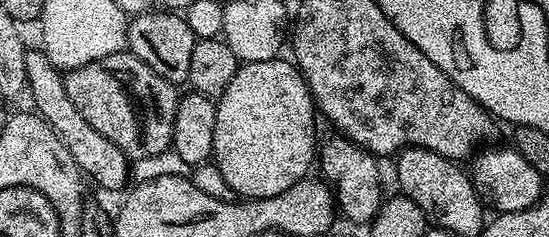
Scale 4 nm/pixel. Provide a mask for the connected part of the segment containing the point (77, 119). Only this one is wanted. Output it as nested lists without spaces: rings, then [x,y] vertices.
[[[29,49],[26,53],[26,81],[26,91],[29,96],[32,94],[31,106],[35,114],[46,120],[50,129],[54,129],[54,133],[62,141],[62,145],[70,149],[70,157],[74,157],[77,167],[83,169],[87,178],[89,175],[102,190],[123,192],[130,183],[128,155],[118,149],[118,145],[114,145],[110,137],[102,137],[102,133],[98,133],[98,129],[94,129],[94,125],[90,125],[90,121],[86,121],[82,113],[78,113],[74,101],[70,101],[70,93],[66,93],[64,75],[53,67],[43,49]]]

